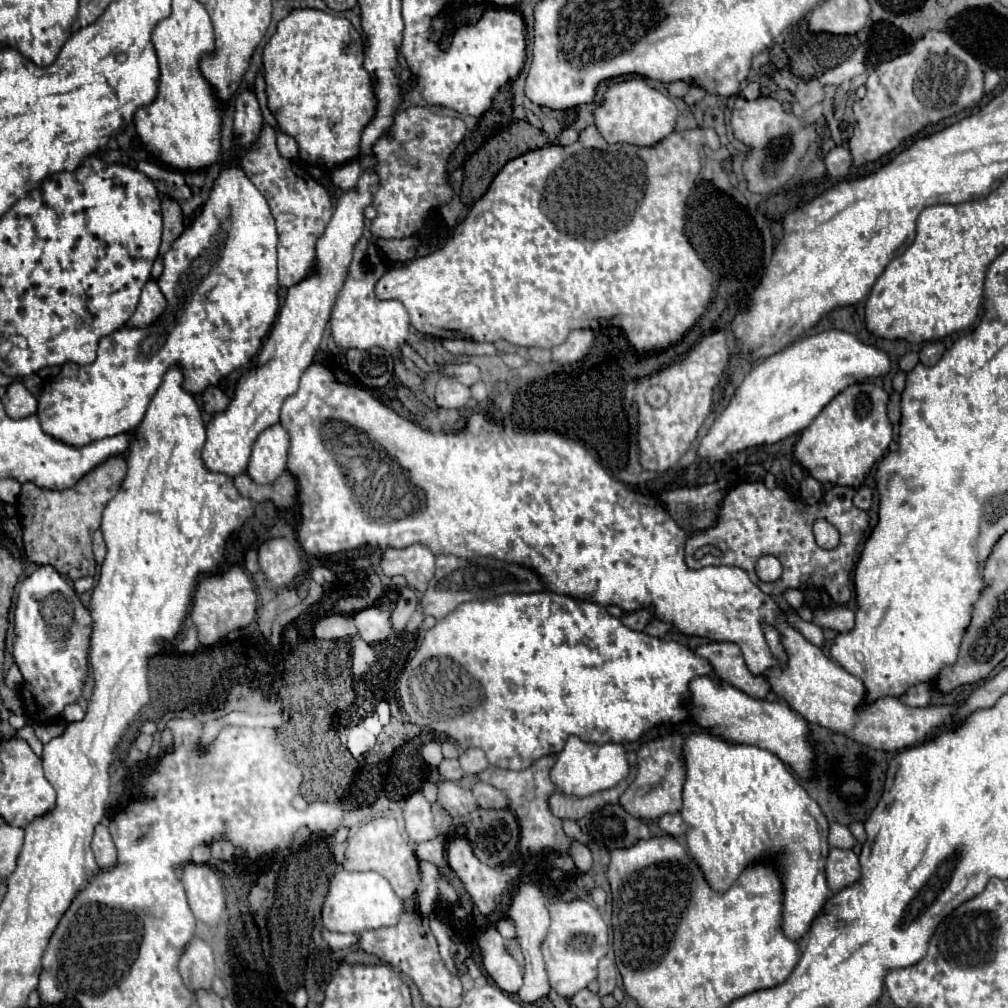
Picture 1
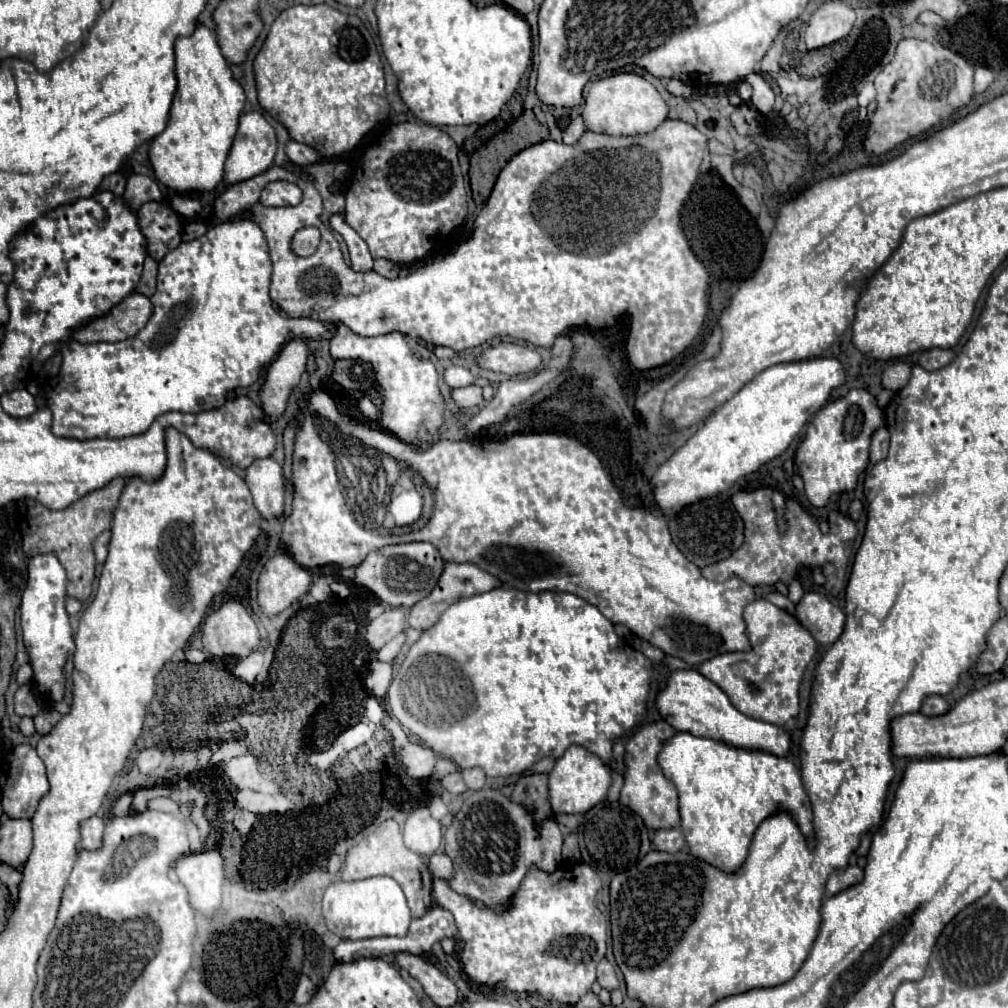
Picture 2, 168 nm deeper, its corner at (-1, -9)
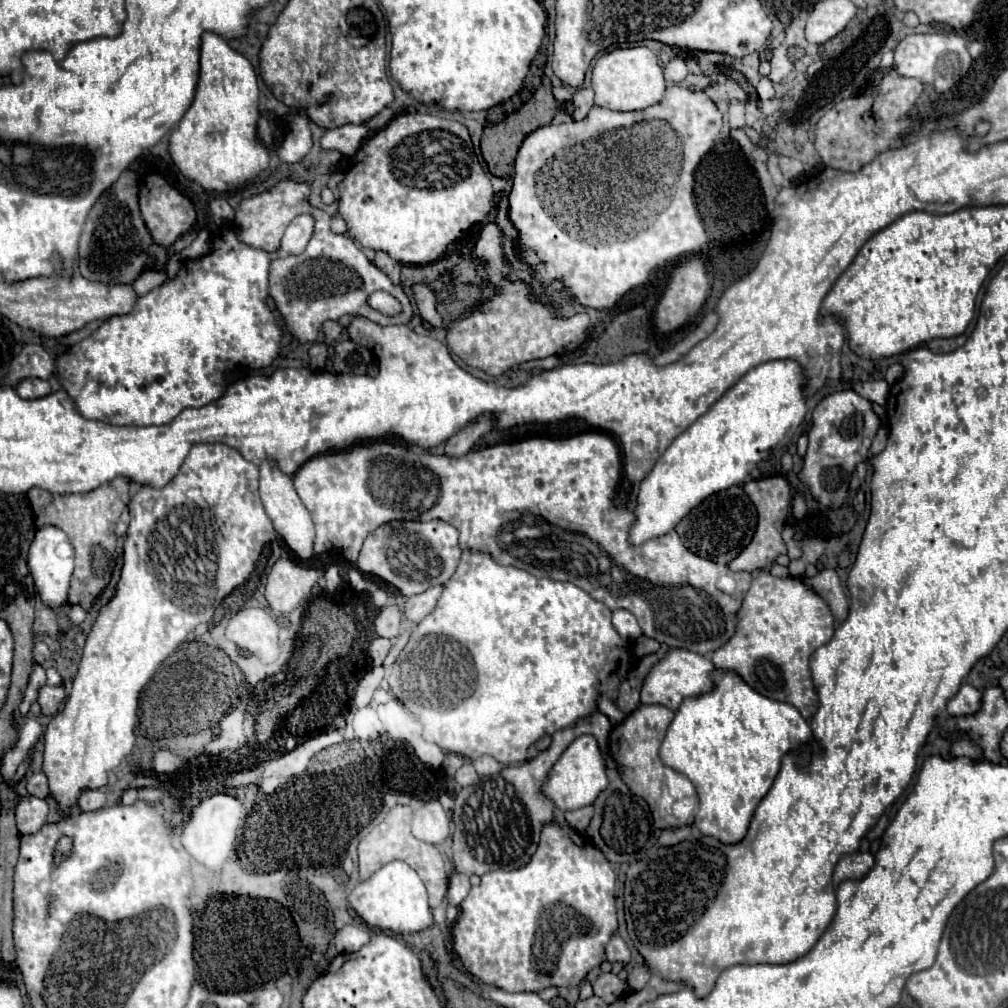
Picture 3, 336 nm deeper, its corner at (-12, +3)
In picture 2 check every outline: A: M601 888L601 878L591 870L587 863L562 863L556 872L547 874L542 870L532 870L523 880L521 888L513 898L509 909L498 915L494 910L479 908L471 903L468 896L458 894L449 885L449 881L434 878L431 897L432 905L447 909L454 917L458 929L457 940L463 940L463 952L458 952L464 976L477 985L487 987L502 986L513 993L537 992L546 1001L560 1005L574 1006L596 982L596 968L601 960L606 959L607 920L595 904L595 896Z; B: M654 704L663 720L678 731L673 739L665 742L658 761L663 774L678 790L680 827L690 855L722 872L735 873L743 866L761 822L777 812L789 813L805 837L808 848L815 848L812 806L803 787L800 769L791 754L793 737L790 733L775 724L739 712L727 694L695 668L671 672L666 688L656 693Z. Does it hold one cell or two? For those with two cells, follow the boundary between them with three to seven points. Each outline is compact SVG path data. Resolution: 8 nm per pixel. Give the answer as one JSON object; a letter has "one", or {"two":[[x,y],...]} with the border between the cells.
{"A":"one","B":{"two":[[678,732],[688,731],[734,747],[755,749],[778,756],[790,754]]}}

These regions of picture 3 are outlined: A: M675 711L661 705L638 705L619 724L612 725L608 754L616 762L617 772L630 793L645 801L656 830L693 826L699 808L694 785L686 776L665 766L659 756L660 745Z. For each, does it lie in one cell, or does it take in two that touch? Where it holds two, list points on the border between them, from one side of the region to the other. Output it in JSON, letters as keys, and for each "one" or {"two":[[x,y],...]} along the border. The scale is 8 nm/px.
{"A":"one"}

